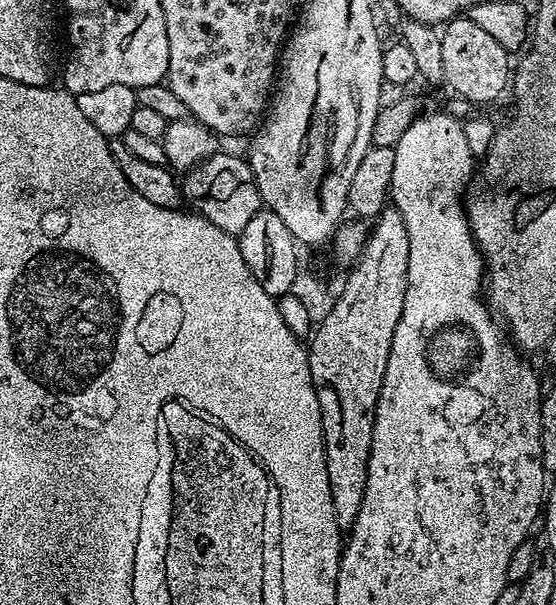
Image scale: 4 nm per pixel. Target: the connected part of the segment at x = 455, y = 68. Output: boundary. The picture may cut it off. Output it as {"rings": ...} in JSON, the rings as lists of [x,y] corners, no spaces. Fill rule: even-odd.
{"rings":[[[459,16],[445,23],[441,31],[444,48],[444,82],[454,89],[459,98],[465,98],[471,104],[490,102],[502,93],[507,93],[512,82],[511,55],[488,32],[484,32],[477,24],[472,24],[468,16]]]}

